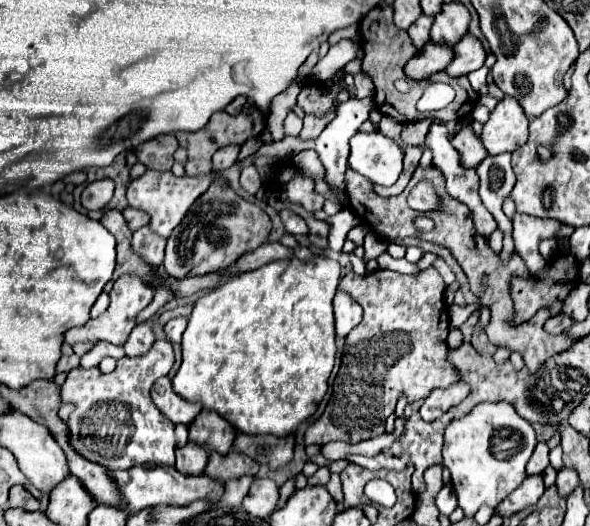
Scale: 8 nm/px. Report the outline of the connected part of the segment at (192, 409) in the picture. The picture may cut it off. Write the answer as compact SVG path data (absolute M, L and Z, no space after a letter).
M165 376L165 378L159 378L155 384L153 384L153 390L151 390L151 398L155 402L155 406L173 422L173 424L191 424L195 420L195 416L203 410L201 404L197 402L187 402L183 400L181 396L177 396L173 392L173 386L171 386L171 380Z

